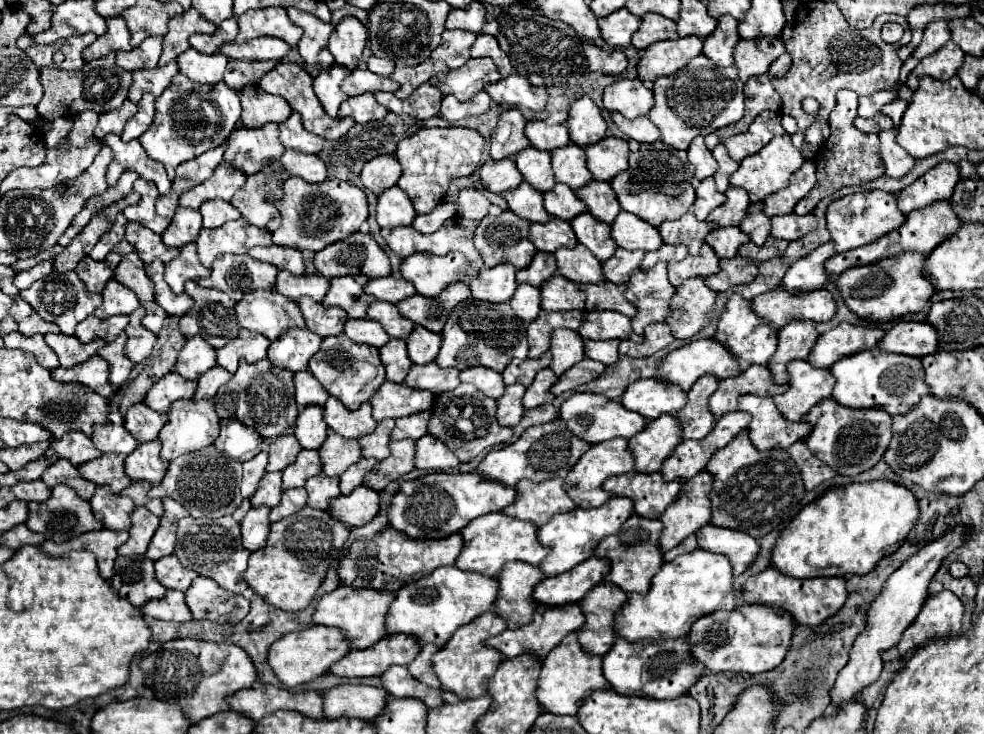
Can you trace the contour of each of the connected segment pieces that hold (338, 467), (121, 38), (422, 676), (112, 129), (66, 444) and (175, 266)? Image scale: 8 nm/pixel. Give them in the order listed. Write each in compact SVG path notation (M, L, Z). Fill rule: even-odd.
M329 431L327 441L319 449L323 461L323 473L329 477L341 475L349 465L361 459L361 447L357 439L345 439L333 431Z
M123 17L107 19L107 33L97 37L97 41L83 51L83 59L93 61L99 57L105 57L109 51L129 51L133 49L129 39L131 39L131 33Z
M435 643L423 645L421 653L417 655L417 659L407 667L409 673L411 673L415 679L419 679L421 683L433 685L433 687L439 687L439 685L441 685L439 679L437 679L437 675L435 675L435 671L433 671L433 655L435 655L437 651L439 651L439 645L435 645Z
M129 99L117 109L117 111L109 111L109 113L101 113L99 115L99 125L95 129L95 137L103 139L109 133L121 135L125 129L125 123L129 117L133 117L133 113L137 111L137 105L131 103Z
M69 431L65 433L57 443L51 443L49 453L57 455L59 459L71 461L75 467L79 467L85 461L91 461L99 457L101 453L93 447L93 441L83 435L81 431Z
M189 243L185 249L181 249L177 259L165 263L165 281L175 295L183 293L185 281L199 281L203 277L209 277L209 269L201 265L195 243Z

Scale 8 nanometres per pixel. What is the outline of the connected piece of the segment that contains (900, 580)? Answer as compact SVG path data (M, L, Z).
M955 529L955 537L953 531L943 535L941 539L921 547L921 551L917 551L911 559L907 559L887 581L885 589L879 593L879 597L871 603L869 607L869 615L867 615L867 629L857 637L857 641L853 643L851 655L849 655L849 663L839 671L839 677L831 689L831 705L833 709L839 709L843 703L851 703L851 701L859 701L861 699L861 691L865 687L869 687L873 681L877 681L883 661L881 661L881 653L885 653L887 649L891 649L895 643L899 643L899 639L903 637L905 629L909 627L909 623L913 623L913 619L919 615L921 605L927 599L927 585L929 579L933 577L933 573L939 569L943 557L947 557L951 551L955 551L955 547L965 541L963 531Z

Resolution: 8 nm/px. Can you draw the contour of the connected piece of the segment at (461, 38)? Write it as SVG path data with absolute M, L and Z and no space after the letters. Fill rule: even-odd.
M445 31L441 43L437 49L431 51L431 59L441 59L447 63L449 69L457 69L461 65L465 65L471 55L469 55L469 49L475 41L475 35L473 33L467 33L467 31Z

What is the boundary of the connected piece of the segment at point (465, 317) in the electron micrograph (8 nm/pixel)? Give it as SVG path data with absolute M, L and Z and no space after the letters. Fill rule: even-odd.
M467 299L451 311L447 325L443 329L441 351L435 359L439 367L455 367L459 371L469 367L491 367L503 371L513 357L525 359L529 353L525 323L515 315L509 303L487 303L477 299Z

